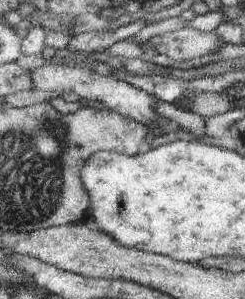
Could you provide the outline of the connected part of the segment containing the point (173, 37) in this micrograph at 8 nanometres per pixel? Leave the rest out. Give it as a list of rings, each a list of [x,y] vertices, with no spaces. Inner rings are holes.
[[[184,28],[174,32],[164,32],[150,38],[142,44],[135,43],[139,47],[153,48],[158,54],[166,55],[174,61],[186,61],[186,59],[194,59],[194,57],[204,57],[223,44],[223,41],[218,37],[215,31],[201,32],[194,28]]]

